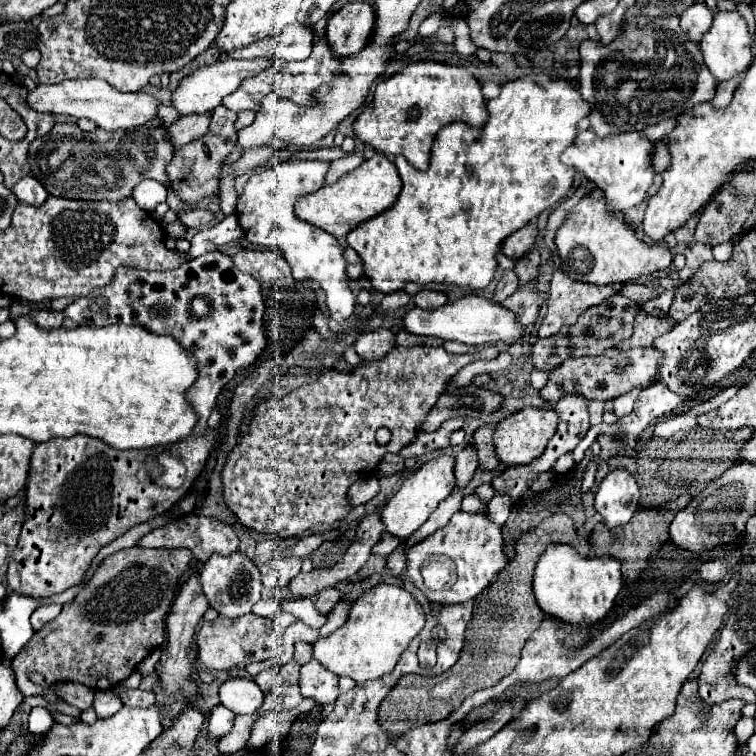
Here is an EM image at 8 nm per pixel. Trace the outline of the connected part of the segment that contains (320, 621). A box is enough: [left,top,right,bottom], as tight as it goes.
[283,599,327,629]

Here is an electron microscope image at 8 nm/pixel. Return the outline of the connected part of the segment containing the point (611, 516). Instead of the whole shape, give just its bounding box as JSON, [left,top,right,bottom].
[595,469,639,527]

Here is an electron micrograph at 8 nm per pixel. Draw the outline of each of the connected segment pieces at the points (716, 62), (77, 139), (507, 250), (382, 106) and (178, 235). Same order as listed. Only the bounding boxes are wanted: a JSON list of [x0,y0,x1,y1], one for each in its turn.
[[701,11,753,83],[27,123,175,201],[503,221,539,261],[353,61,487,169],[165,219,189,239]]

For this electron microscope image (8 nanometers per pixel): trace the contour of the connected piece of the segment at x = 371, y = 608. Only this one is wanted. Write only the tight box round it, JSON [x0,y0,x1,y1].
[313,583,425,683]

